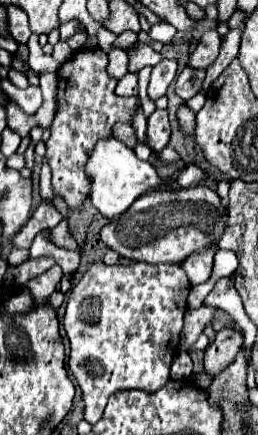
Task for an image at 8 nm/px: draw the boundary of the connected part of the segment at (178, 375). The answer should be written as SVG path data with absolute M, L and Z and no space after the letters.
M180 350L177 352L173 358L171 369L170 369L170 378L173 380L182 380L189 378L193 372L193 363L191 361L188 352Z

